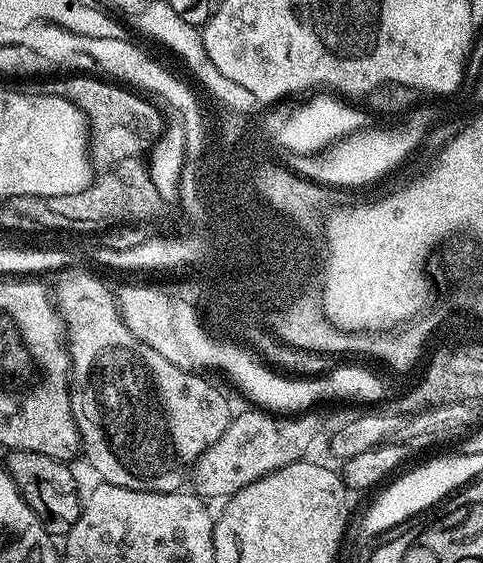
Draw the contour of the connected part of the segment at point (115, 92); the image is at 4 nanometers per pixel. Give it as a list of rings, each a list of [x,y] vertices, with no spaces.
[[[61,74],[43,81],[43,91],[51,96],[61,96],[77,104],[84,112],[90,129],[90,159],[95,168],[94,182],[86,190],[72,194],[72,200],[64,204],[64,216],[76,216],[76,220],[112,220],[112,216],[143,216],[146,222],[163,206],[161,189],[152,182],[149,161],[146,157],[165,131],[166,116],[157,105],[152,105],[139,91],[121,86],[111,79],[98,75]]]

